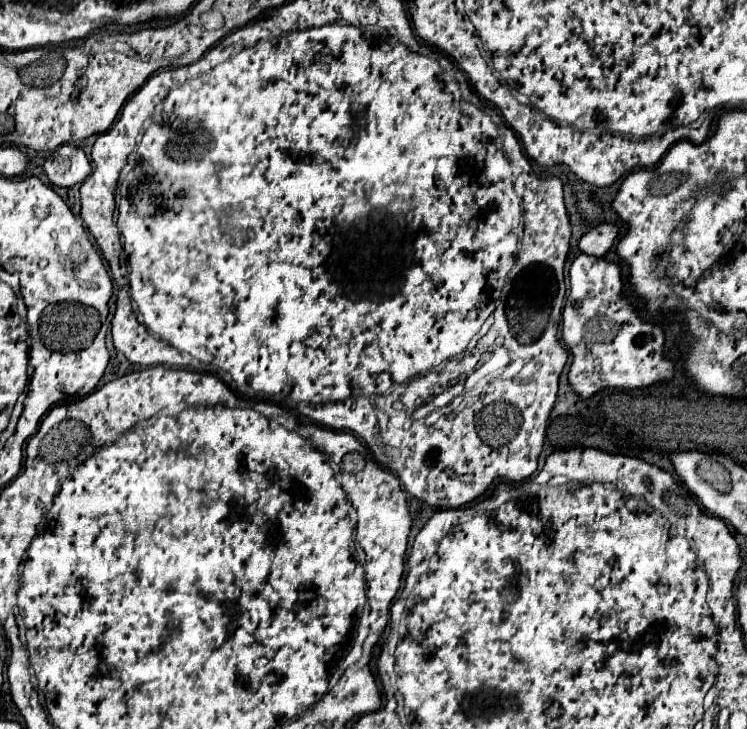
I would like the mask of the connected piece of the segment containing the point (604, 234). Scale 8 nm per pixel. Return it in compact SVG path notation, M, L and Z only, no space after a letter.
M598 224L588 234L582 236L580 250L584 254L604 256L612 248L616 238L618 238L618 226L614 226L614 224Z

